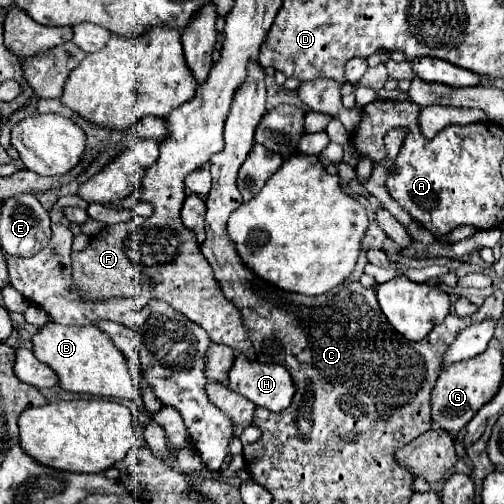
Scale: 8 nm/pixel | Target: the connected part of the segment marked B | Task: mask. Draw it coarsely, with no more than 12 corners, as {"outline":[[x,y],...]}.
{"outline":[[56,322],[34,356],[78,394],[134,400],[128,360],[96,326]]}

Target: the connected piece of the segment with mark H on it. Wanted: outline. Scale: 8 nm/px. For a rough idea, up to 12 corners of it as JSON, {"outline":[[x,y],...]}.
{"outline":[[236,356],[228,388],[272,412],[288,408],[280,364]]}

